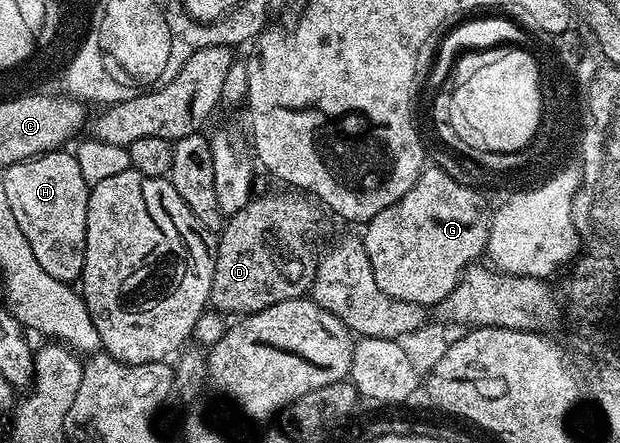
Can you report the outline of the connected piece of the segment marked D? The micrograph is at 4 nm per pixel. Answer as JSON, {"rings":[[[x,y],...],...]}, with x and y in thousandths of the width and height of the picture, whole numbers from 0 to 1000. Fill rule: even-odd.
{"rings":[[[487,431],[456,433],[463,436],[431,436],[426,445],[406,442],[403,458],[389,467],[389,476],[365,492],[345,555],[347,609],[339,686],[352,704],[361,711],[413,707],[427,693],[440,693],[440,684],[448,679],[490,668],[508,637],[511,578],[508,580],[508,553],[502,542],[515,517],[515,497],[519,494],[523,474],[516,456]]]}

